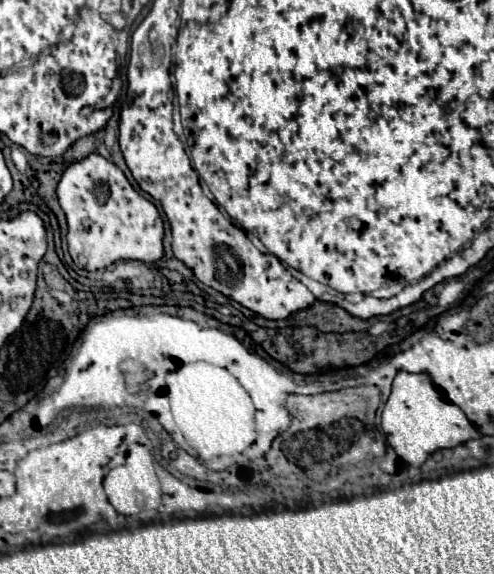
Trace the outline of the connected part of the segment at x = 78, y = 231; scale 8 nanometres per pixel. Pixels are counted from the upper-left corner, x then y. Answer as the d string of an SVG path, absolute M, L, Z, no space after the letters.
M99 154L71 164L59 186L59 204L67 216L67 244L73 262L85 270L101 270L117 260L157 262L163 258L163 220L155 204L143 198L125 174Z

